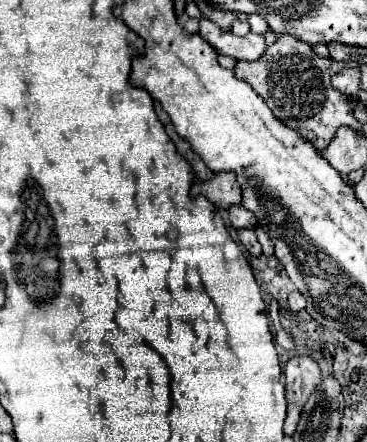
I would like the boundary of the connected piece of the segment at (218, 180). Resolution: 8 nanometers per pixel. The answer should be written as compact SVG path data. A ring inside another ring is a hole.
M231 171L215 173L215 177L209 181L195 181L191 185L191 195L203 195L221 209L227 209L233 203L241 203L241 189L235 173Z

